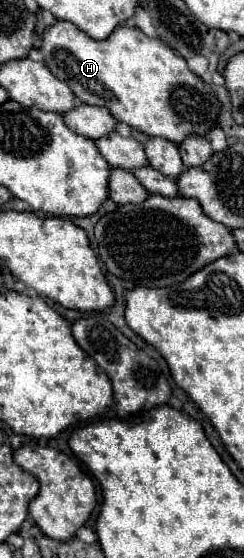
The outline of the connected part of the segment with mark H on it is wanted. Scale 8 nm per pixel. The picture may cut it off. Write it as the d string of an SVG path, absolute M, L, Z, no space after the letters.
M56 21L56 25L44 31L40 51L44 53L46 65L52 69L52 73L62 81L72 83L70 87L82 103L108 107L118 121L150 137L164 137L172 143L182 143L188 135L194 133L204 137L210 129L218 125L218 115L222 105L218 99L214 99L210 87L194 71L190 71L184 57L176 55L160 39L144 35L138 27L122 25L120 29L114 29L110 37L96 41L84 31L76 29L76 25L68 21Z

